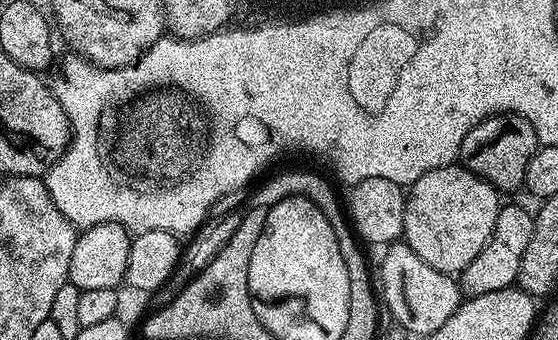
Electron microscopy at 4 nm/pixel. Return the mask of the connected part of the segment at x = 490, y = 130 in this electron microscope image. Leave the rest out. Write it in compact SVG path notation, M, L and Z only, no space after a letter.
M499 113L478 123L470 135L462 139L458 161L474 175L486 179L498 191L519 190L526 179L526 167L530 167L530 159L539 145L538 135L525 117L517 113Z

